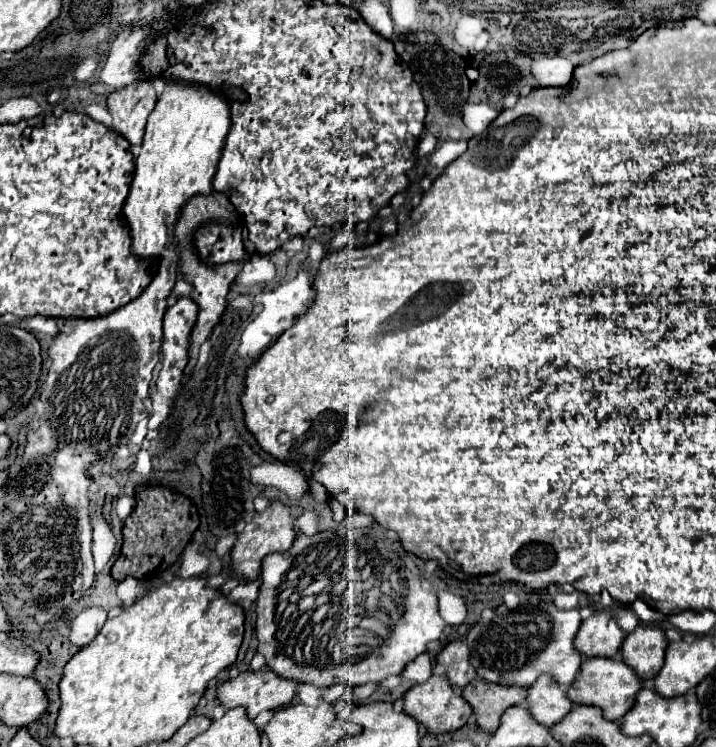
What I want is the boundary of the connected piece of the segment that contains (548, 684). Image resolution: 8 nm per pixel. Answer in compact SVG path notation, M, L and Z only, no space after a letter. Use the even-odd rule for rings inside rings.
M549 674L537 678L527 690L527 706L533 718L545 726L553 726L571 712L573 702L567 698L565 688L561 688Z

